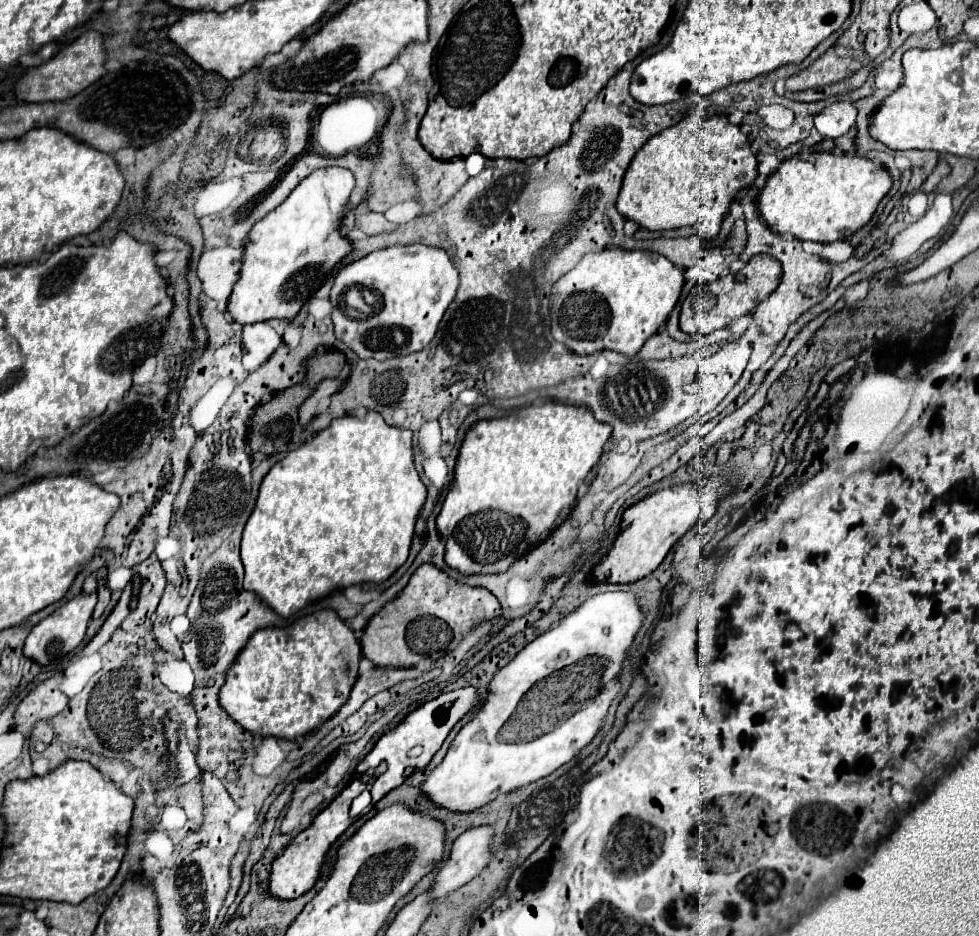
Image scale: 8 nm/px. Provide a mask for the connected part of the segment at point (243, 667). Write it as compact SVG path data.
M332 608L294 620L288 626L260 628L228 668L220 706L252 734L296 740L334 716L348 700L358 676L360 644Z

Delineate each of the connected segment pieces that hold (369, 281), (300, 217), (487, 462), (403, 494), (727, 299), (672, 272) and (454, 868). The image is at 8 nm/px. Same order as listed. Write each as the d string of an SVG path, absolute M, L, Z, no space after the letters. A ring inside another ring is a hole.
M396 244L374 250L368 256L342 266L334 276L334 286L330 290L330 302L334 304L334 334L338 340L348 344L348 348L352 348L358 358L388 360L400 354L406 356L420 352L434 338L438 322L456 296L456 288L458 272L442 248L432 248L426 244ZM350 286L362 286L380 294L382 308L366 320L354 320L346 316L338 308L338 302L344 298L344 292Z
M322 168L306 176L290 196L268 216L256 222L244 242L238 280L228 298L226 312L246 326L272 318L292 320L302 304L332 276L336 264L352 250L340 234L340 222L354 176L346 168Z
M544 402L544 404L538 404L538 406L532 404L532 406L526 406L526 408L520 408L516 414L508 414L508 416L502 416L502 418L480 420L480 422L472 424L472 428L466 432L466 438L460 446L460 452L458 452L458 458L456 458L456 468L454 468L454 480L450 484L448 496L442 504L440 516L436 518L438 530L440 530L440 534L446 542L446 564L450 568L456 568L456 570L464 572L464 574L500 574L512 562L516 562L520 556L534 550L542 540L546 540L550 536L550 532L554 530L554 526L558 522L558 516L562 512L566 512L572 504L576 504L578 486L584 482L590 468L598 464L598 460L602 456L602 448L610 438L610 432L612 432L612 426L598 422L590 408L572 406L572 404L558 404L558 402Z
M366 412L364 418L358 416L342 416L342 418L334 418L330 422L328 428L320 430L312 440L304 442L300 448L288 452L282 460L278 460L270 472L264 476L262 484L260 484L260 492L258 492L258 500L256 506L244 526L242 532L242 564L246 570L246 578L244 578L244 588L256 592L262 600L266 600L280 616L290 616L294 614L298 608L302 608L306 602L310 600L318 600L328 596L334 590L344 590L352 584L360 584L360 582L384 582L388 580L408 558L410 552L410 542L412 542L412 534L414 534L414 524L416 518L422 510L422 504L426 502L426 486L422 484L416 466L414 466L414 458L412 458L412 432L410 430L402 430L402 428L394 428L390 424L384 422L384 418L376 412Z
M756 254L742 270L720 276L714 282L696 286L690 292L690 296L682 302L680 330L690 334L710 334L714 330L726 328L734 318L750 314L756 308L756 304L764 302L770 296L770 292L776 290L776 284L780 282L780 272L782 266L776 258L768 254Z
M604 248L602 252L586 254L552 286L552 336L580 356L600 350L636 356L648 336L666 322L680 298L682 284L684 272L658 254L624 248Z
M478 826L472 830L466 830L460 834L450 850L450 858L442 864L438 870L434 884L428 888L430 898L442 898L454 892L456 888L470 882L474 876L480 874L480 870L490 862L492 852L492 828L490 826Z

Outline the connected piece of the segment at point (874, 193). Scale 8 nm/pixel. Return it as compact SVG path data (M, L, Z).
M802 150L796 156L784 160L776 172L772 172L758 194L756 210L760 218L774 228L778 234L792 234L798 240L814 240L814 242L834 242L834 240L850 240L850 236L860 230L876 212L878 202L892 188L892 178L884 166L876 166L868 158L860 158L858 154L832 154L832 152L816 152Z

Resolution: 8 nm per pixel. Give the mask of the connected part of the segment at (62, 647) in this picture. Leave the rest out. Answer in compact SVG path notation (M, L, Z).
M80 592L78 596L74 596L72 600L68 600L66 604L62 604L58 610L54 610L50 616L46 616L44 620L40 620L30 630L30 634L26 638L26 644L24 644L24 654L30 656L34 662L38 662L42 666L48 666L50 662L60 660L62 656L66 656L68 652L72 652L84 640L86 626L88 626L88 620L92 618L94 606L96 606L96 592L92 592L92 594Z

